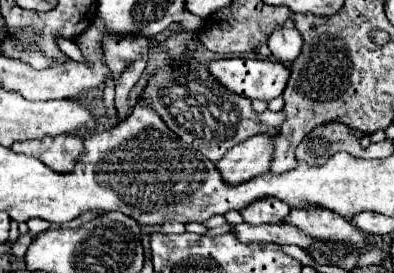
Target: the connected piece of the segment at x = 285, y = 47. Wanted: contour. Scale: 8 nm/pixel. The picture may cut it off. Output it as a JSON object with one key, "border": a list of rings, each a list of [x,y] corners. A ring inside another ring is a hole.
{"border":[[[280,28],[270,34],[268,48],[276,60],[294,62],[302,48],[302,36],[296,32],[296,28]]]}

